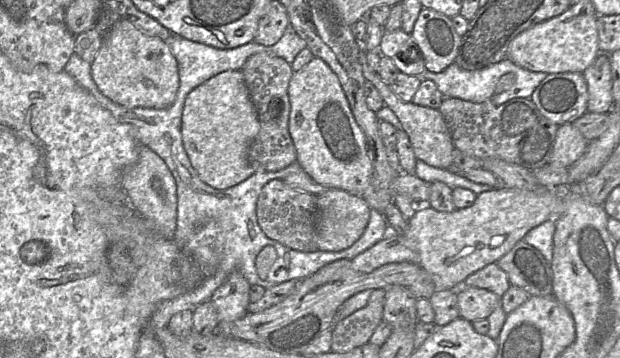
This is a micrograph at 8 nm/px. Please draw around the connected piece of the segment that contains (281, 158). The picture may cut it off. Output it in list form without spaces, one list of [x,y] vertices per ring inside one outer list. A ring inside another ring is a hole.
[[[262,52],[251,55],[240,70],[260,123],[260,130],[249,147],[250,164],[256,173],[284,169],[297,161],[297,152],[289,133],[291,106],[288,87],[294,73],[292,65],[274,53]]]

